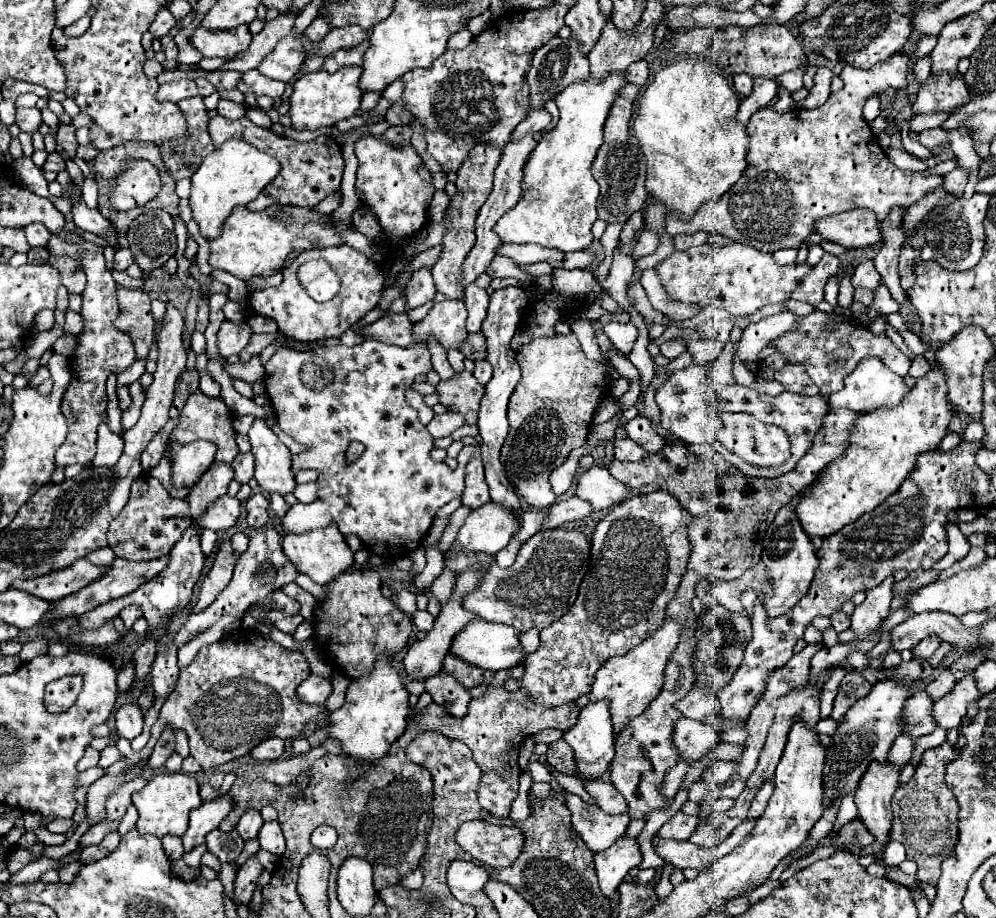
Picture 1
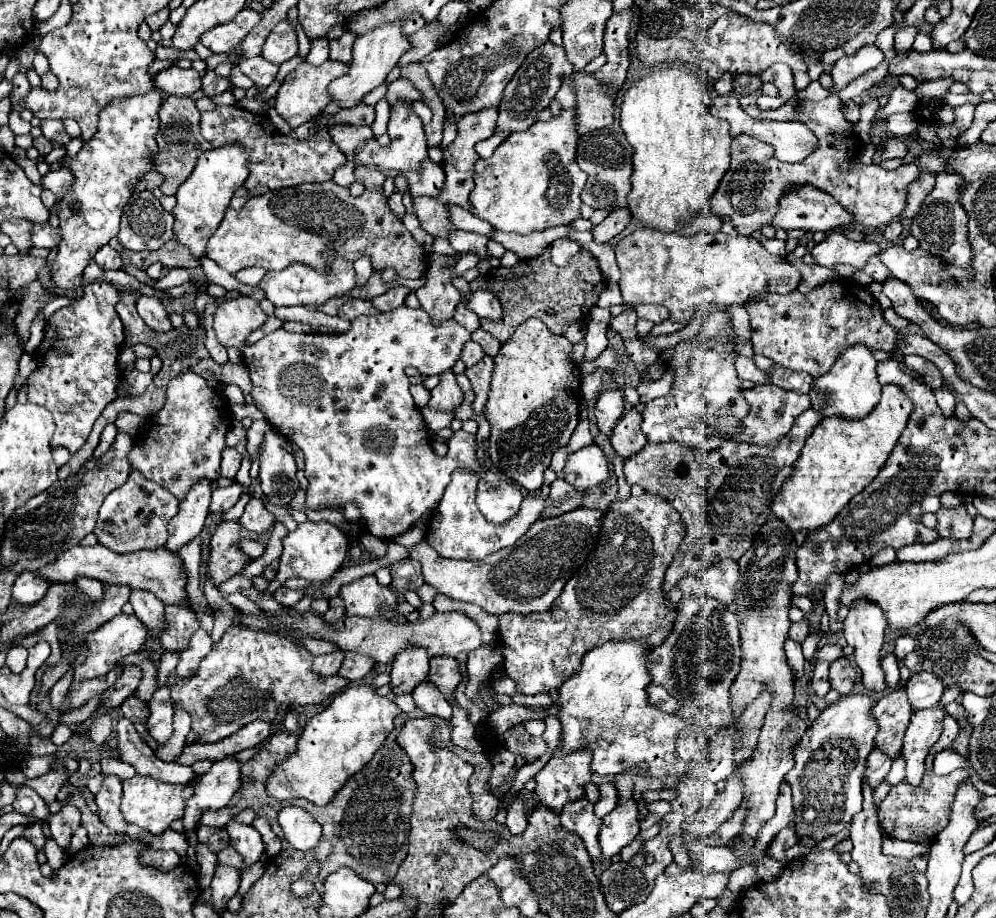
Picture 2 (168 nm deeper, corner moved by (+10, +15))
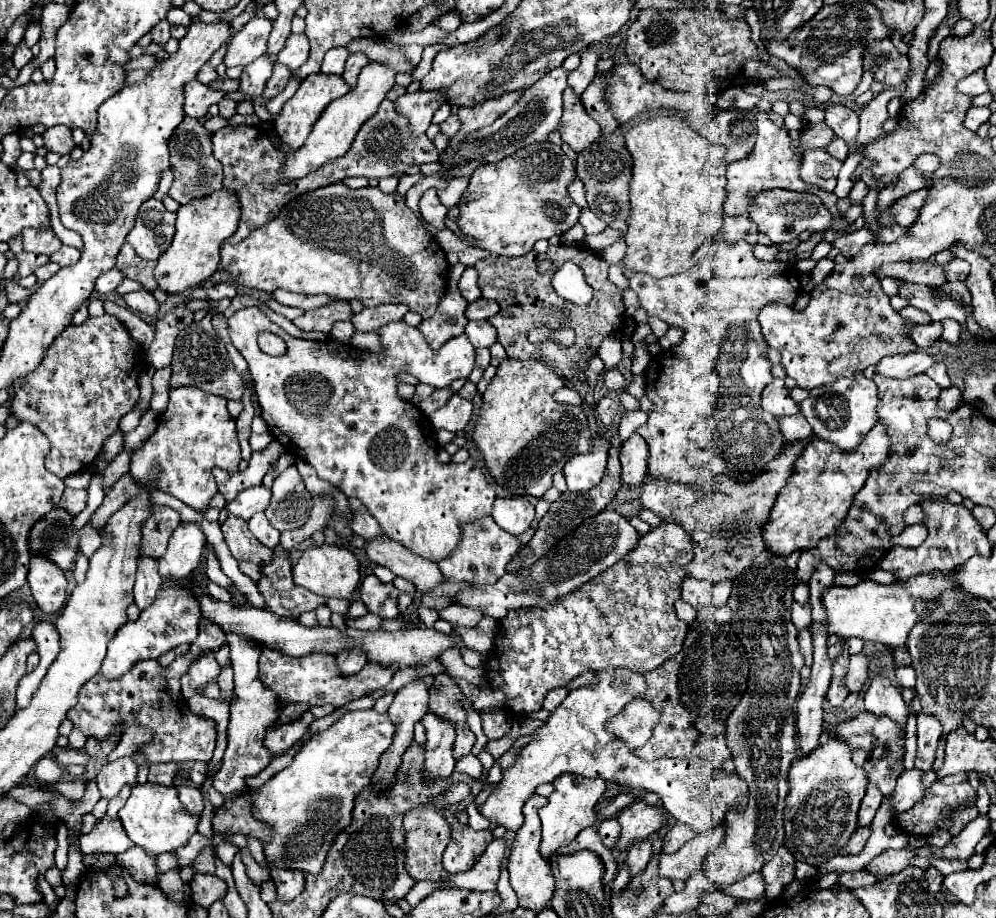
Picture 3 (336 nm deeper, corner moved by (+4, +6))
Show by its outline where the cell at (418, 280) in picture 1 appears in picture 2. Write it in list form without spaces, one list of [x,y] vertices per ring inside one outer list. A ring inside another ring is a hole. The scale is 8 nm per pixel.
[[[399,285],[399,287],[393,287],[393,289],[389,289],[387,293],[375,297],[371,303],[373,303],[379,311],[387,313],[387,311],[393,311],[393,309],[401,307],[403,301],[405,301],[405,297],[407,297],[407,293],[411,293],[411,291],[409,291],[407,287],[403,287],[403,285]]]

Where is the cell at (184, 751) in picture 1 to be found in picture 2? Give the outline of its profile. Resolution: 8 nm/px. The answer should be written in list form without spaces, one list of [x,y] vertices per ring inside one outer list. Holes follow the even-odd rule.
[[[159,687],[155,695],[149,701],[149,719],[147,719],[147,729],[149,735],[157,743],[167,743],[169,737],[173,735],[173,705],[169,697],[167,687]]]

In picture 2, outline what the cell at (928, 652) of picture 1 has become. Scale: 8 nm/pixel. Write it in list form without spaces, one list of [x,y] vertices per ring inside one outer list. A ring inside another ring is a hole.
[[[911,635],[897,637],[897,641],[895,641],[895,655],[897,655],[897,659],[903,659],[907,653],[911,653],[915,649],[917,649],[917,639],[915,637],[911,637]]]

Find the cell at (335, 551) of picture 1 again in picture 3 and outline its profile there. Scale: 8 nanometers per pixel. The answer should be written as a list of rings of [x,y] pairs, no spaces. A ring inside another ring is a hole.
[[[323,544],[305,550],[299,562],[293,566],[293,582],[325,598],[351,598],[351,594],[357,590],[359,578],[359,560],[355,558],[355,554],[335,544]]]

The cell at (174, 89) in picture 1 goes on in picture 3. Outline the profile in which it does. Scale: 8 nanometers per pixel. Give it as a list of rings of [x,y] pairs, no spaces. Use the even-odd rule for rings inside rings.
[[[193,80],[185,86],[185,114],[193,118],[203,118],[209,112],[209,106],[217,104],[223,96],[223,92],[211,90],[199,80]]]

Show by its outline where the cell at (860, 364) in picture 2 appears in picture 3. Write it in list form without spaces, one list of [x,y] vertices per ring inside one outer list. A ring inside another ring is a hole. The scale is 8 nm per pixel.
[[[855,374],[855,378],[839,378],[827,386],[811,390],[809,396],[801,402],[801,414],[807,418],[817,438],[839,446],[843,452],[851,452],[877,424],[877,404],[879,396],[875,382],[863,374]]]

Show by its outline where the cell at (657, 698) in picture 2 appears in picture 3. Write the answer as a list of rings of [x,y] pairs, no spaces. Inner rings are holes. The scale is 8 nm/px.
[[[631,700],[611,722],[607,722],[607,732],[629,748],[639,748],[651,738],[651,728],[657,722],[659,712],[647,700]]]

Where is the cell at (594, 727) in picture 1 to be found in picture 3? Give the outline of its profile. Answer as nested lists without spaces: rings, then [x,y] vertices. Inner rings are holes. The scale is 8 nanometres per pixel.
[[[561,774],[559,778],[555,778],[553,784],[555,784],[555,792],[549,796],[549,804],[539,810],[539,820],[543,826],[539,852],[545,860],[549,860],[549,856],[555,854],[557,848],[567,846],[571,840],[575,840],[575,836],[583,828],[591,826],[597,820],[593,808],[605,792],[603,778],[583,778],[575,774]]]

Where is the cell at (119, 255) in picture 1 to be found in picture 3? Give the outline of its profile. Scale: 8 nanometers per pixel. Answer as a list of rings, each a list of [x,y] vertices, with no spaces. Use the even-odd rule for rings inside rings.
[[[113,268],[113,270],[109,270],[107,274],[103,274],[103,276],[97,280],[95,290],[97,290],[99,294],[109,294],[109,292],[113,292],[113,290],[121,284],[121,280],[123,280],[123,272],[119,272],[117,268]]]

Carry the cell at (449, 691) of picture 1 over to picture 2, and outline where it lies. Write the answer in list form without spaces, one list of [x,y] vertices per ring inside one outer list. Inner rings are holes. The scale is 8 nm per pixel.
[[[423,681],[421,685],[417,685],[417,689],[413,689],[413,699],[415,705],[429,715],[443,719],[451,717],[451,705],[445,701],[445,697],[441,697],[441,691],[435,685],[429,685],[429,681]]]

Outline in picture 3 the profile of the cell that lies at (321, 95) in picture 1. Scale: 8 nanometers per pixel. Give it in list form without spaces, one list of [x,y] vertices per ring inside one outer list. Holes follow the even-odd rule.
[[[311,74],[311,76],[307,76],[307,78],[301,82],[299,90],[295,92],[295,96],[285,102],[281,114],[279,114],[279,116],[275,118],[275,122],[273,122],[273,128],[275,128],[277,136],[281,138],[281,142],[287,144],[287,146],[291,146],[293,150],[301,148],[301,146],[305,144],[305,140],[307,140],[313,124],[317,122],[317,118],[319,118],[319,116],[323,114],[323,110],[327,108],[327,104],[333,102],[335,98],[345,96],[349,90],[351,90],[351,88],[347,86],[347,82],[345,82],[341,76],[333,76],[333,74]]]

